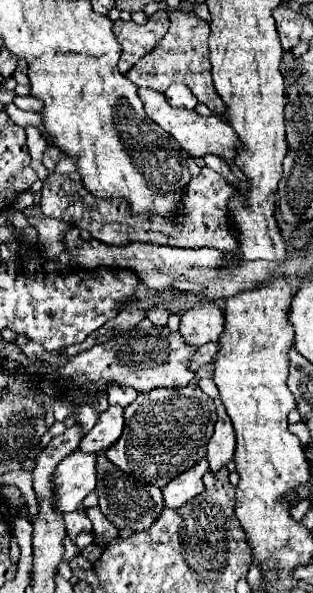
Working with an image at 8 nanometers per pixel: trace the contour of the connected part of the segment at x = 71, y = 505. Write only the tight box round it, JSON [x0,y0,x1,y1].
[54,449,96,511]

